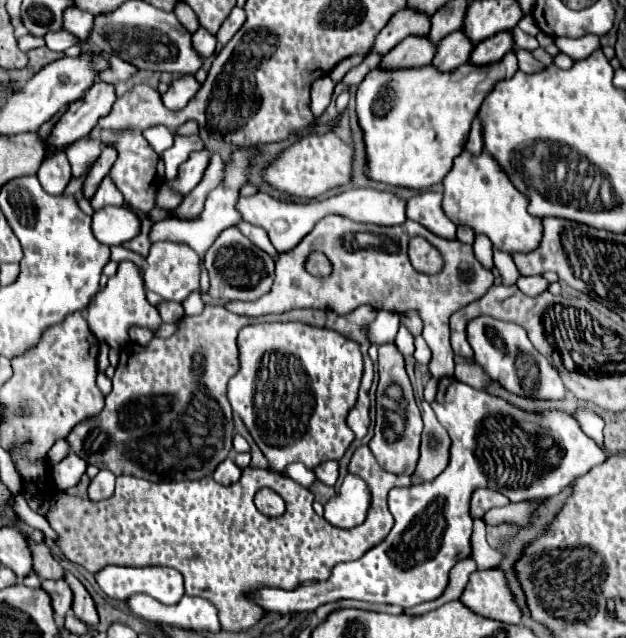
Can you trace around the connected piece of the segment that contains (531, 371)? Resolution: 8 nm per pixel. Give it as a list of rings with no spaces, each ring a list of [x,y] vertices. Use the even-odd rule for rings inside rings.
[[[478,316],[468,322],[468,342],[474,350],[476,362],[490,376],[490,380],[500,384],[504,390],[518,396],[526,396],[526,398],[564,400],[566,388],[556,368],[532,346],[522,326],[494,320],[488,316]]]

